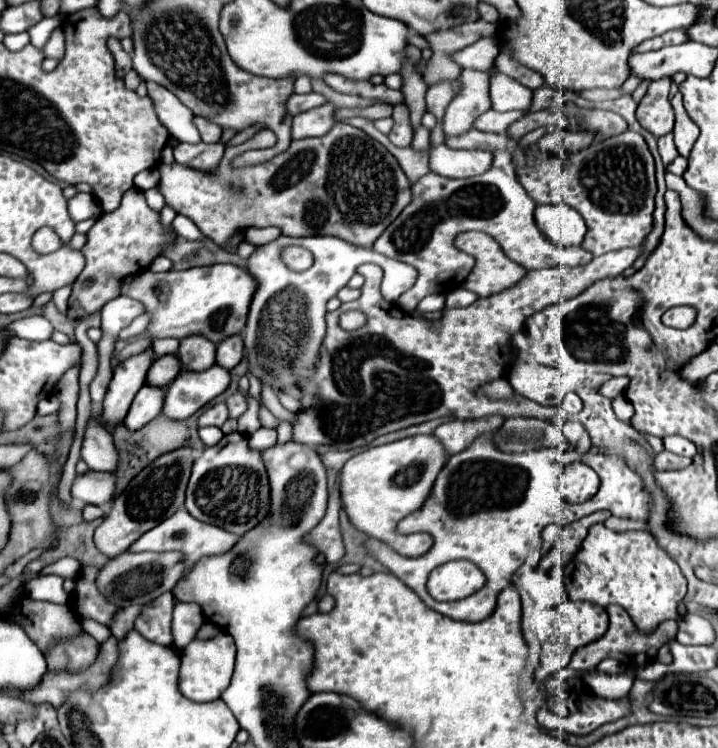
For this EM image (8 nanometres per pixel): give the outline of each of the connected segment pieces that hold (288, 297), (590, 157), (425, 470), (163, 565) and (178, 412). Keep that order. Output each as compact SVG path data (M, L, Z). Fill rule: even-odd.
M280 235L278 239L256 247L246 267L256 281L256 291L252 297L248 323L244 329L244 349L248 355L250 371L260 381L266 381L276 391L294 387L296 371L314 367L318 359L318 349L326 333L326 323L324 323L326 303L344 285L348 285L348 281L362 263L376 263L382 267L384 271L382 295L390 303L396 303L396 299L404 291L408 291L414 285L414 279L418 277L418 271L414 271L414 267L402 261L394 261L386 255L378 255L374 249L354 247L352 243L346 243L344 239L338 239L334 235L318 235L318 237ZM286 245L300 245L310 249L314 255L314 265L302 273L290 271L280 259L280 251ZM282 369L292 369L292 375L288 377L288 371Z
M626 131L604 139L602 143L594 143L578 153L564 153L562 159L532 159L530 151L518 151L516 161L520 169L520 183L536 205L564 202L582 215L588 227L582 247L592 255L638 247L650 233L656 177L654 159L648 153L648 145L640 133Z
M416 435L380 447L370 447L348 459L340 471L342 509L358 531L386 541L402 555L422 555L430 549L432 537L398 535L396 523L424 503L446 459L444 449L434 435Z
M122 553L114 559L108 559L104 567L98 569L96 587L104 591L108 603L124 609L128 605L146 605L154 601L158 595L172 591L180 581L184 571L180 553Z
M212 365L200 373L180 373L164 395L162 413L168 419L188 419L208 401L218 397L230 383L230 373L220 365Z

